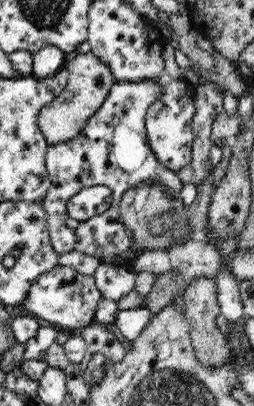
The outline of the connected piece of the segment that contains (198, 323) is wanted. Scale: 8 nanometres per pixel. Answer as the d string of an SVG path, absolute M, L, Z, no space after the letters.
M206 277L192 280L183 300L191 319L188 336L192 341L192 349L194 349L196 359L200 361L200 364L208 368L212 367L212 369L227 363L230 360L230 345L224 338L224 333L216 328L216 316L220 314L216 280Z

